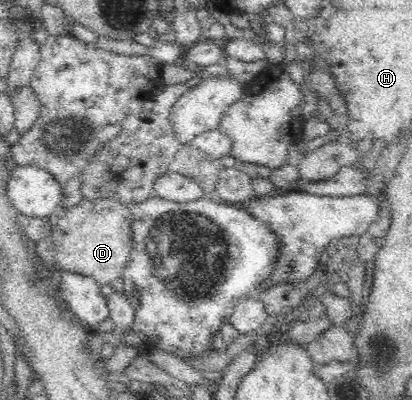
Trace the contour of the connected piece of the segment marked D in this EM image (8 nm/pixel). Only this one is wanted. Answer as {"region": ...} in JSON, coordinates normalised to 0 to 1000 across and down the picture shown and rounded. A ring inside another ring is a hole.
{"region":[[[201,495],[184,515],[148,523],[146,545],[136,565],[131,565],[121,580],[121,598],[126,605],[129,673],[223,693],[233,703],[233,708],[243,715],[267,713],[272,700],[282,700],[282,695],[291,695],[299,690],[301,670],[306,670],[306,660],[316,655],[316,638],[323,625],[320,560],[323,560],[320,523],[313,515],[303,513],[301,508],[286,505],[284,500],[267,495],[245,495],[233,500],[214,500]]]}

